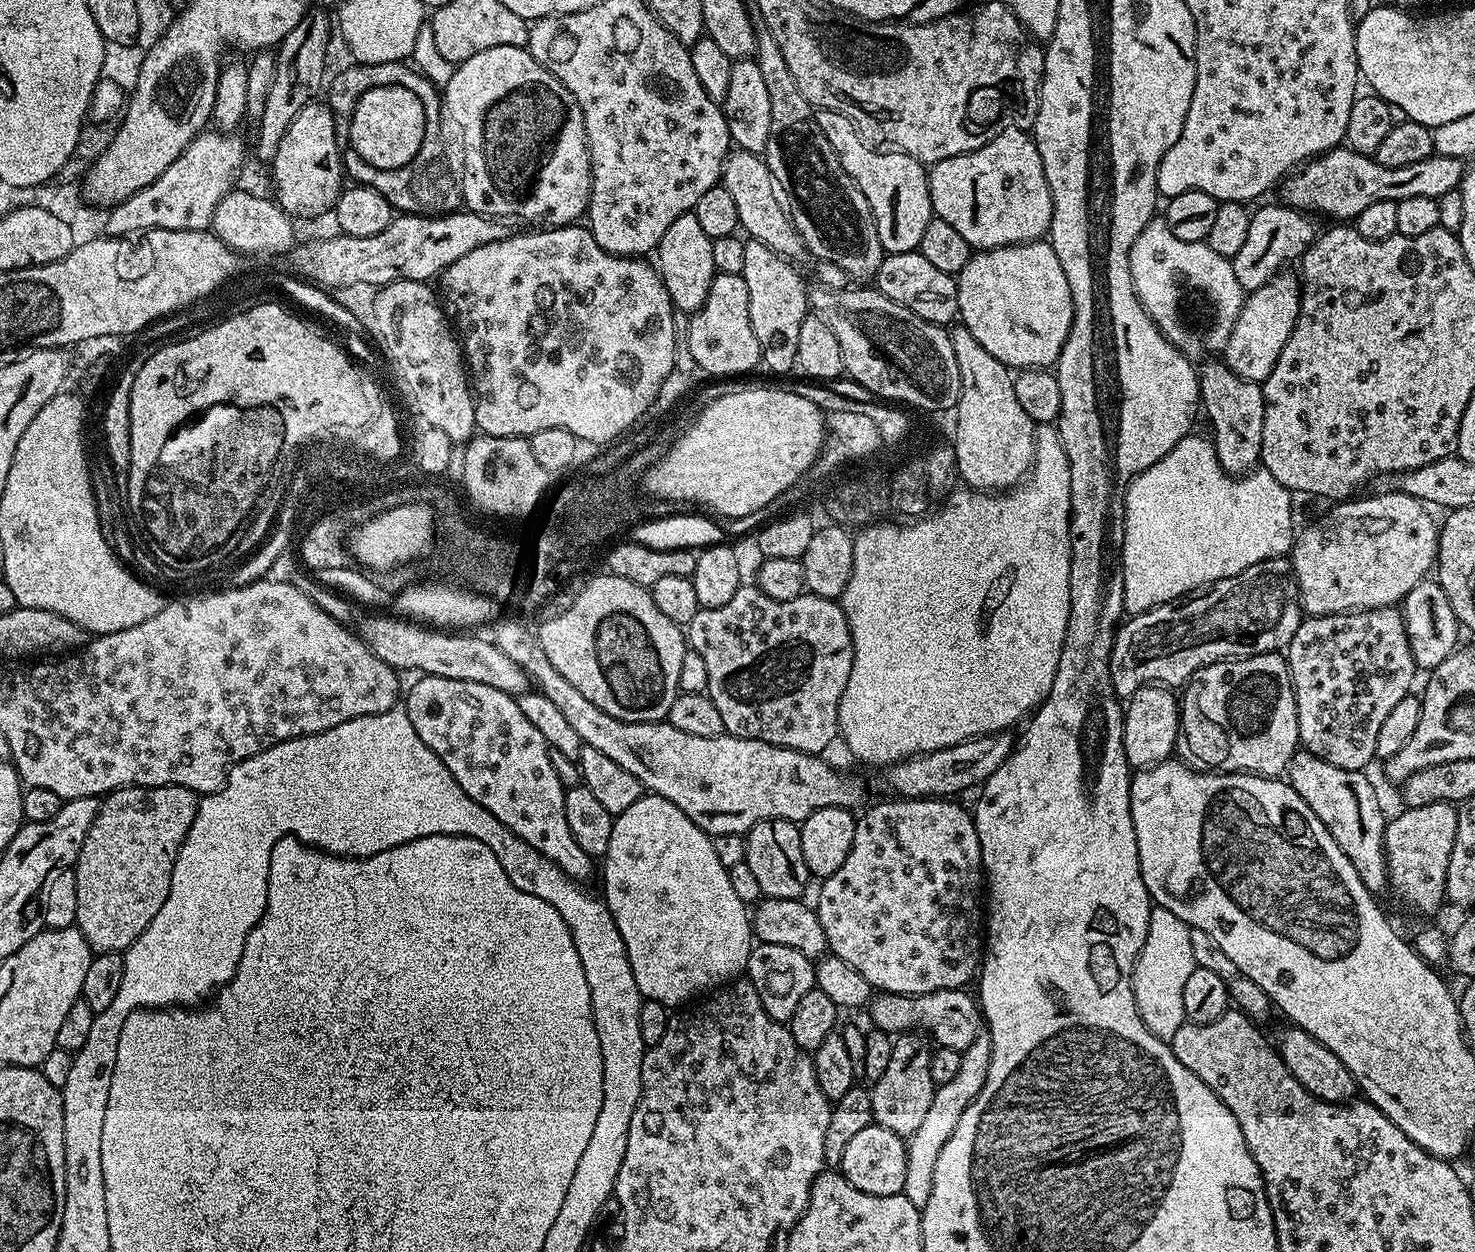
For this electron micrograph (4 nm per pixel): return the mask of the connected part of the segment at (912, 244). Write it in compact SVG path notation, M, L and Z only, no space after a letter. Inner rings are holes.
M822 108L815 113L815 118L818 130L826 134L826 142L830 142L846 174L850 174L862 194L866 194L866 202L870 202L874 222L878 226L878 238L885 253L917 251L926 226L934 218L925 165L905 152L873 150L865 144L856 132L854 122L850 122L846 114Z

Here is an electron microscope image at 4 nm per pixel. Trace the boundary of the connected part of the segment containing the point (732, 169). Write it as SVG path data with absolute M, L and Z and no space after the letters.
M729 151L728 157L724 160L722 186L730 190L730 195L734 198L734 206L738 210L740 228L748 231L747 235L751 239L770 246L785 258L796 258L796 255L802 252L800 235L792 224L785 201L778 191L778 185L772 179L772 171L769 170L768 163L757 153Z

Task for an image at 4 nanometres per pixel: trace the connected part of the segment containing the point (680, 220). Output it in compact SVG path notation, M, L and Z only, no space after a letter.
M695 211L674 218L670 230L666 230L666 234L662 234L662 242L658 249L658 257L660 256L658 271L660 280L666 286L672 299L673 309L677 313L697 312L706 302L706 294L710 294L712 280L718 275L714 266L712 242L713 240L702 231Z

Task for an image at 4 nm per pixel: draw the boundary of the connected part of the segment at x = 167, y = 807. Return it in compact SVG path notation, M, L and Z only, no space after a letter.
M177 784L157 788L125 786L107 793L100 801L100 809L86 834L86 842L75 862L78 882L78 914L75 927L80 929L93 953L123 952L150 926L154 914L162 910L166 894L170 894L170 874L178 858L178 850L194 822L197 793Z

